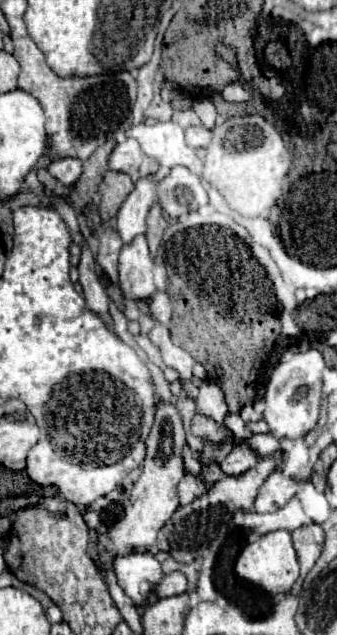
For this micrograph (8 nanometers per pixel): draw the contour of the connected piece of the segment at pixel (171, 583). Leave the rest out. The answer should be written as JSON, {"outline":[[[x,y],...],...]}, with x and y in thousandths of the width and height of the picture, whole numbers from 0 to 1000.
{"outline":[[[501,902],[472,915],[472,921],[460,921],[466,940],[513,940],[549,931],[555,931],[555,912],[543,902]]]}

